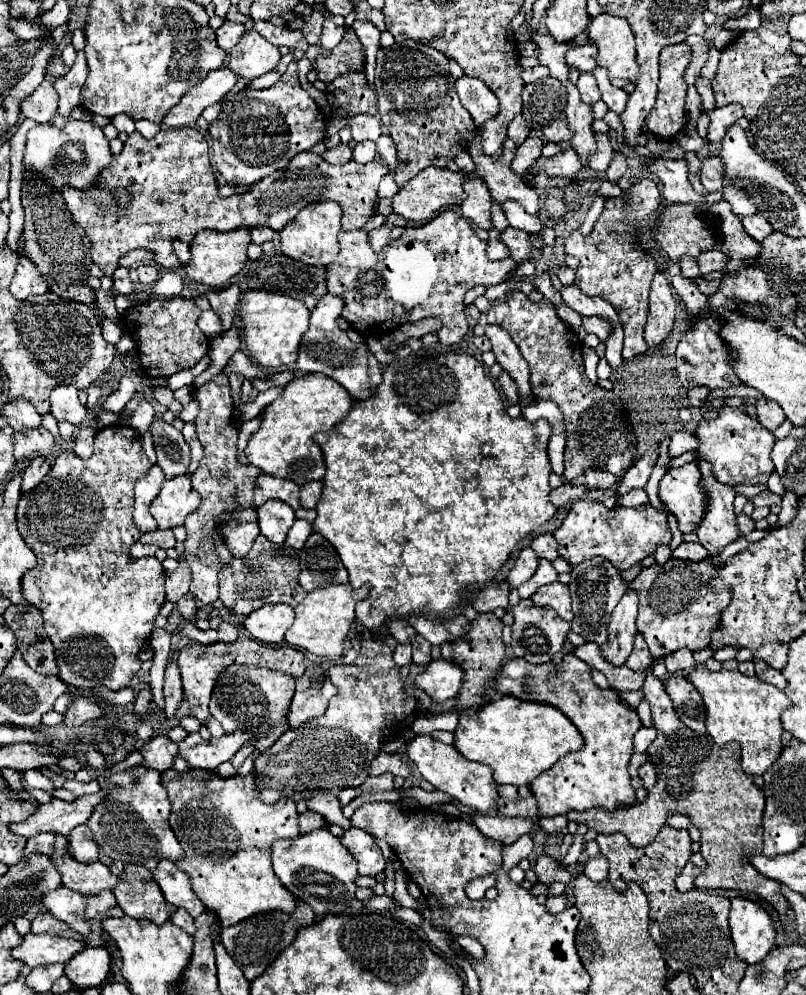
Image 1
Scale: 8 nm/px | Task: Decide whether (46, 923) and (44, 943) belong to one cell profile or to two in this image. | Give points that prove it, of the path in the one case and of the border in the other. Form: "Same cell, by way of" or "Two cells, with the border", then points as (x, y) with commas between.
Two cells, with the border (32, 931), (34, 934), (56, 932), (56, 934), (60, 934), (64, 938), (75, 938), (76, 940), (83, 941)

